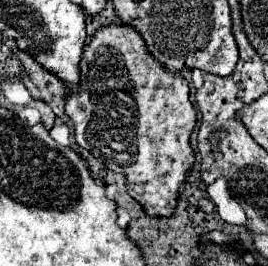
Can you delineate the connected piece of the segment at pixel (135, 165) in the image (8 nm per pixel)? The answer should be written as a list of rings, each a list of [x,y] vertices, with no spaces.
[[[109,23],[109,25],[103,25],[95,31],[95,35],[91,37],[89,45],[85,47],[85,53],[83,53],[83,59],[81,59],[81,79],[77,83],[77,91],[75,93],[69,93],[65,97],[65,113],[69,115],[69,119],[73,121],[75,125],[75,139],[77,139],[77,145],[87,149],[95,159],[101,159],[111,171],[119,171],[127,177],[127,189],[129,189],[129,195],[143,205],[143,209],[147,211],[147,215],[171,215],[173,213],[173,207],[177,205],[177,195],[179,195],[179,189],[185,181],[185,173],[191,169],[193,161],[195,161],[195,153],[191,149],[191,133],[195,129],[195,123],[197,123],[197,115],[195,115],[195,109],[193,109],[193,103],[189,101],[189,83],[185,77],[181,77],[179,73],[175,71],[169,71],[165,69],[165,65],[161,65],[145,47],[145,41],[143,37],[139,35],[137,29],[133,29],[131,25],[115,25],[115,23]]]

